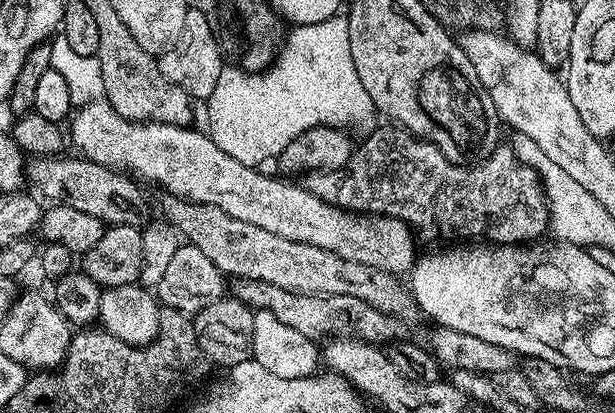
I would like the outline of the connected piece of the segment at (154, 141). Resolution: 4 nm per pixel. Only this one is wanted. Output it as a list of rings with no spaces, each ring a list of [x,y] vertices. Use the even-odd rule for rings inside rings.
[[[101,97],[78,106],[72,116],[72,123],[72,146],[74,143],[84,158],[99,165],[116,167],[118,171],[126,172],[146,184],[158,183],[162,187],[160,190],[170,195],[178,195],[193,203],[215,205],[223,209],[223,213],[239,217],[239,221],[248,221],[259,229],[267,229],[267,233],[275,233],[275,237],[287,237],[287,241],[299,241],[303,245],[319,245],[319,249],[327,249],[347,261],[373,266],[398,277],[404,276],[404,271],[405,274],[412,272],[418,258],[419,252],[413,244],[415,232],[403,220],[384,214],[366,215],[345,211],[323,201],[300,182],[290,181],[285,177],[272,179],[271,176],[264,175],[264,170],[243,165],[235,161],[231,153],[223,153],[223,149],[219,149],[219,145],[215,145],[215,141],[210,139],[204,130],[193,131],[192,126],[176,127],[170,123],[136,123],[127,117],[119,117],[112,105]]]

